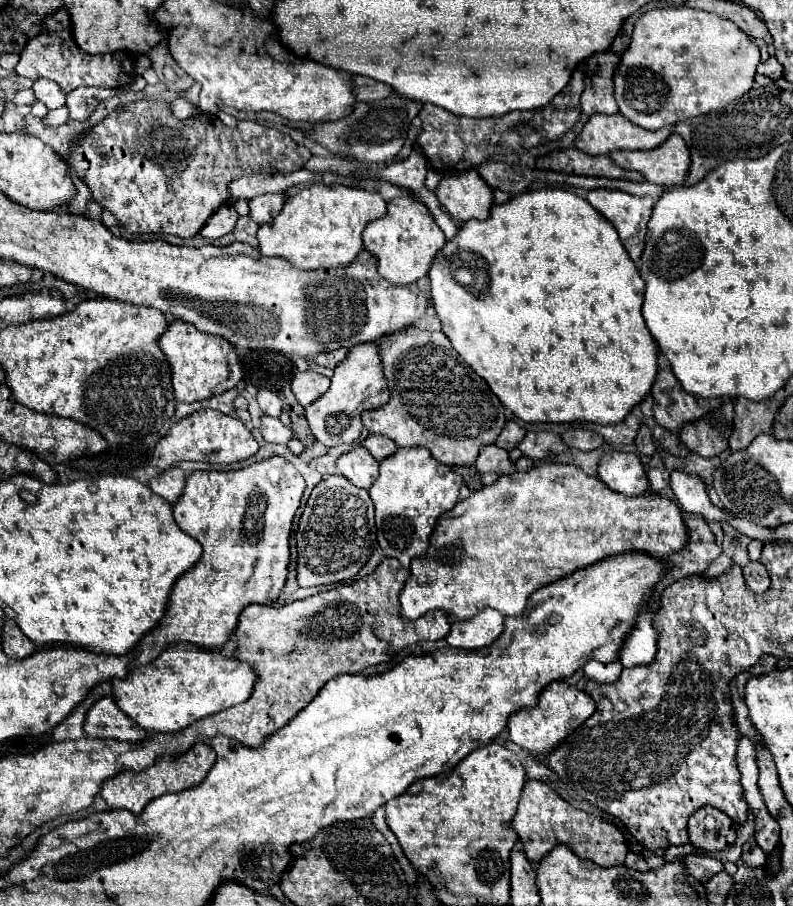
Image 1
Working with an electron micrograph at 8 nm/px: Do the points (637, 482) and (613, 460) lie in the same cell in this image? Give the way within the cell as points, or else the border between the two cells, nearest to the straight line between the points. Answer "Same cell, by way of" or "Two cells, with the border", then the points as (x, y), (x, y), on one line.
Same cell, by way of (631, 481)

